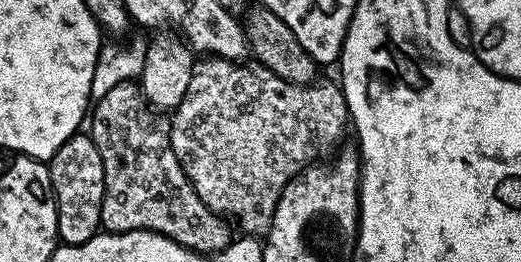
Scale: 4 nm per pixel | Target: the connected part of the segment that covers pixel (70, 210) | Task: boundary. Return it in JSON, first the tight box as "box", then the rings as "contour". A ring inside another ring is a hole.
{"box":[48,133,104,246],"contour":[[[89,133],[73,134],[64,145],[48,159],[50,168],[50,187],[54,190],[54,203],[58,209],[58,237],[65,245],[75,246],[92,240],[92,236],[99,233],[102,217],[100,208],[104,200],[104,164],[100,160],[100,152],[96,144],[90,139]]]}

